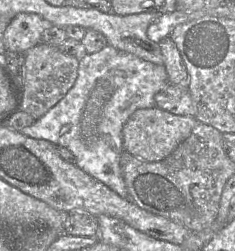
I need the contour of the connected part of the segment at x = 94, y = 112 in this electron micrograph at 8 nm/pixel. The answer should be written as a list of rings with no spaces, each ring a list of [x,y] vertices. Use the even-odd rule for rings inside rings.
[[[109,44],[98,52],[85,54],[77,59],[78,74],[73,86],[56,105],[20,132],[28,137],[45,139],[56,146],[65,147],[74,155],[74,163],[78,168],[108,186],[120,197],[129,199],[120,167],[123,152],[122,129],[137,109],[156,107],[155,94],[169,84],[167,72],[163,65],[143,60]]]

